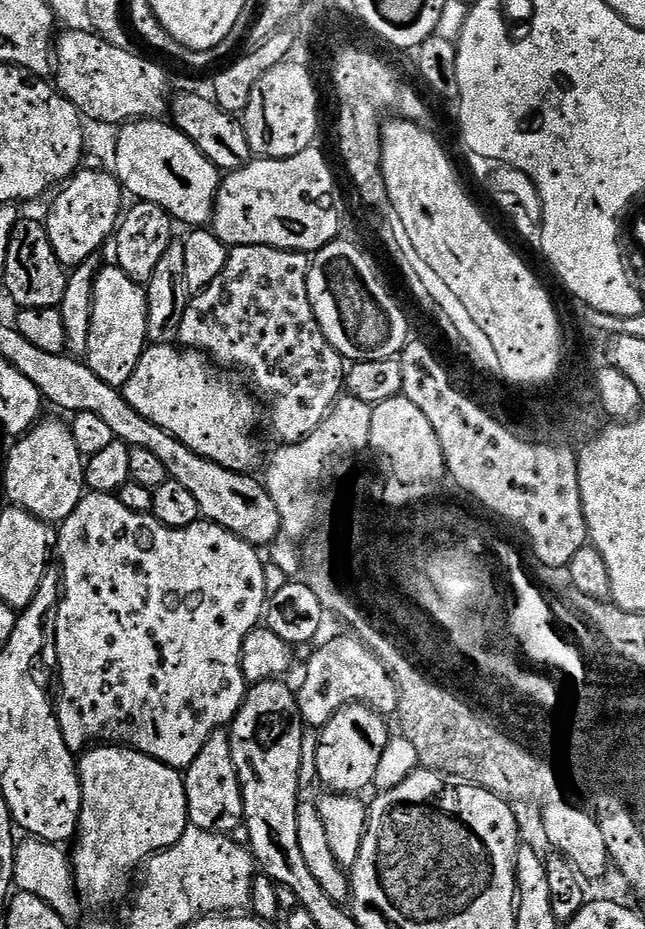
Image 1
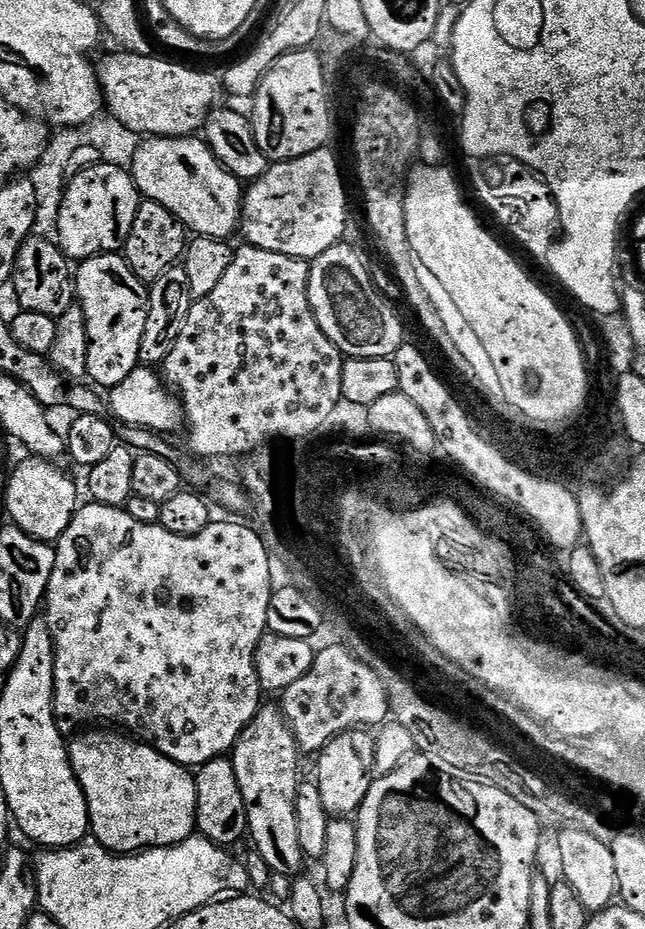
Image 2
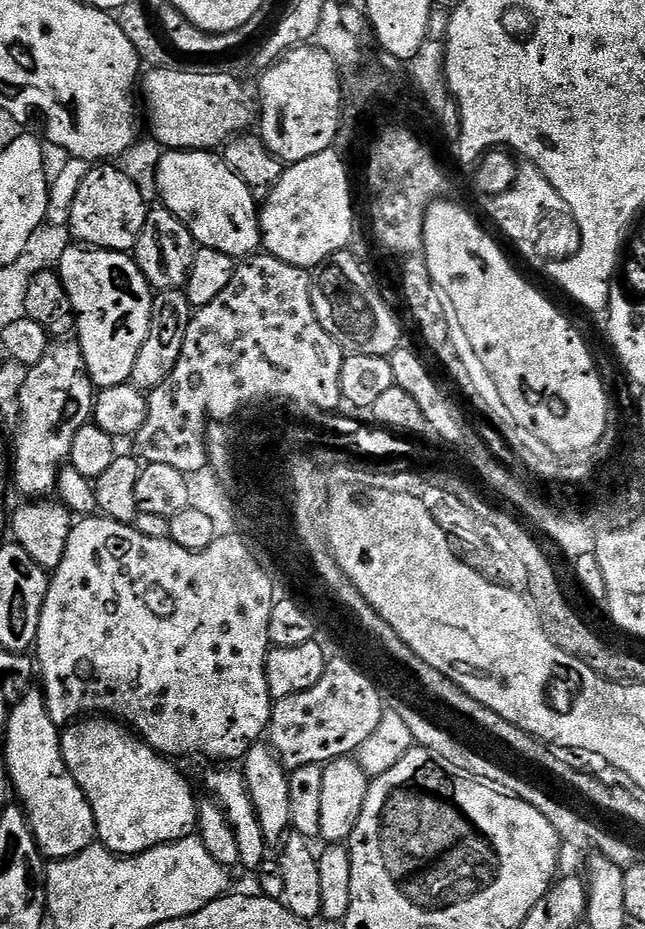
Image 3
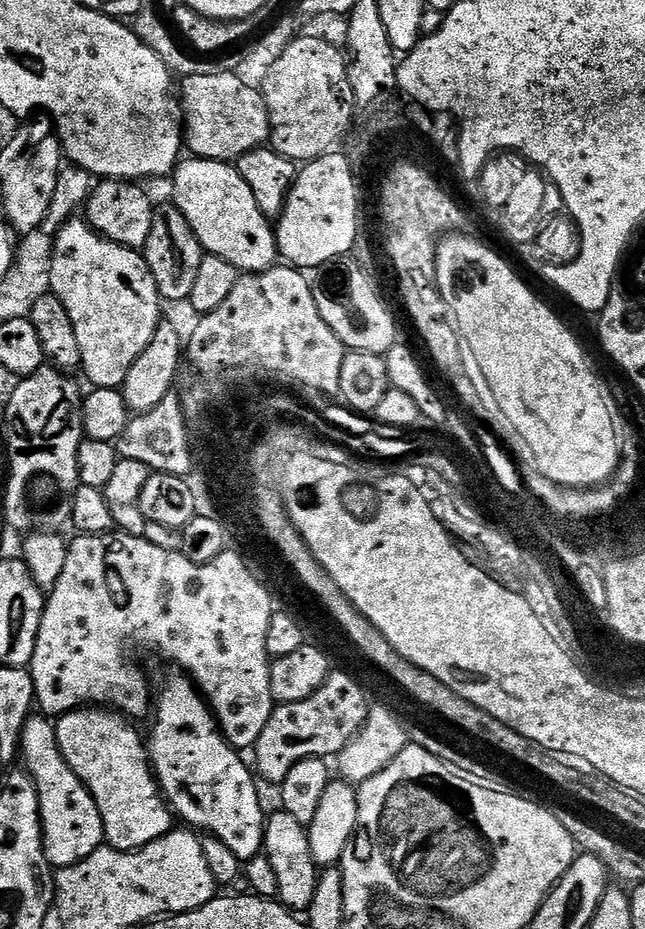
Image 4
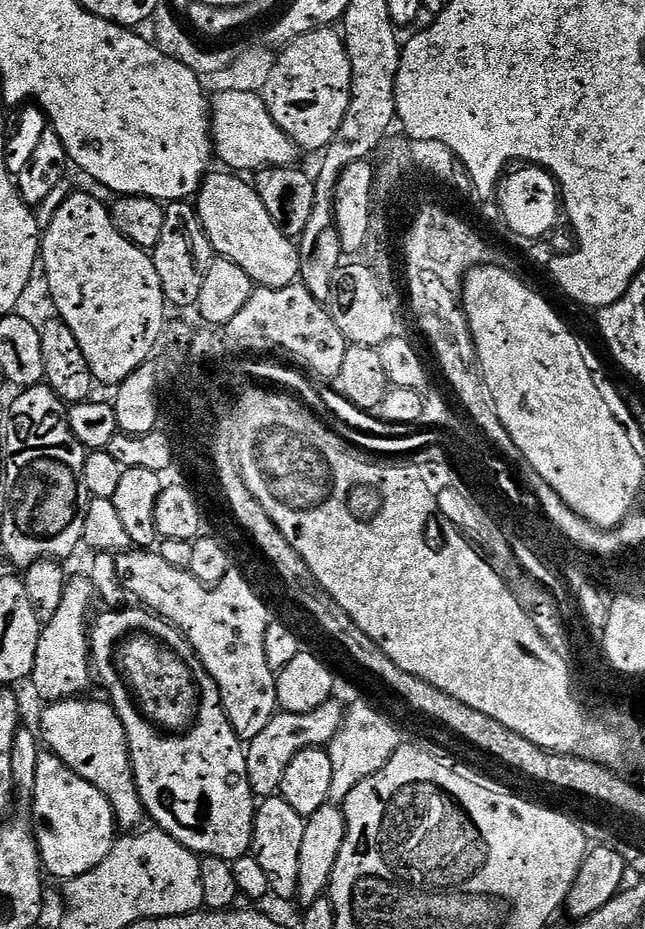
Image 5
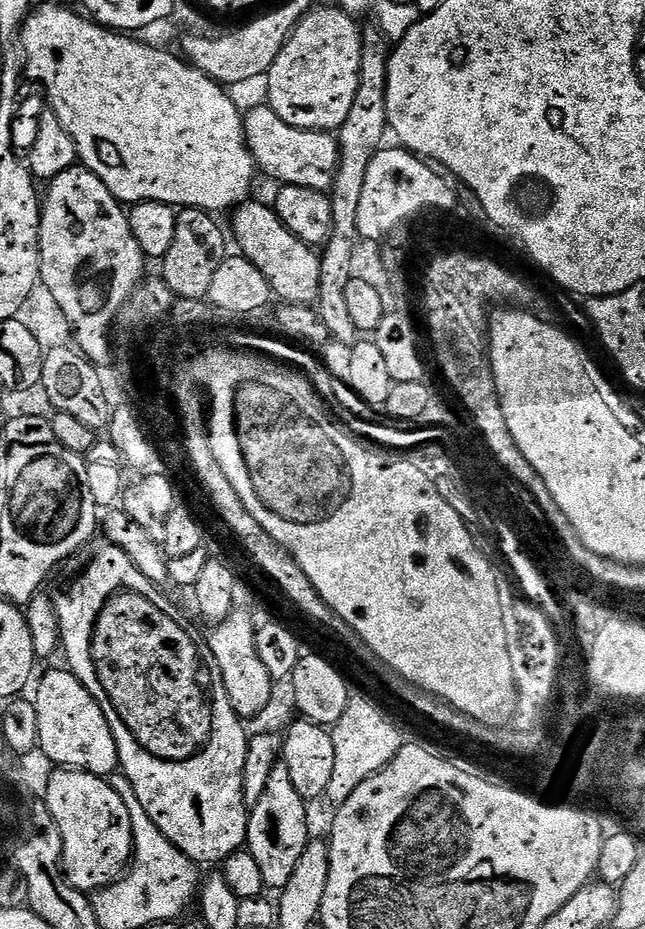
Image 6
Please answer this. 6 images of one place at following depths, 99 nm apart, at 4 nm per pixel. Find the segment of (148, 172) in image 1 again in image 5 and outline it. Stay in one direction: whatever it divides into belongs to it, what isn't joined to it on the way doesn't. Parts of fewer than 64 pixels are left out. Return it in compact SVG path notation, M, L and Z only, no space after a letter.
M228 170L209 171L205 175L194 200L196 213L212 243L213 253L221 260L234 262L250 274L253 285L262 288L281 288L300 280L300 250L293 237L282 234L266 214L262 198L247 179Z

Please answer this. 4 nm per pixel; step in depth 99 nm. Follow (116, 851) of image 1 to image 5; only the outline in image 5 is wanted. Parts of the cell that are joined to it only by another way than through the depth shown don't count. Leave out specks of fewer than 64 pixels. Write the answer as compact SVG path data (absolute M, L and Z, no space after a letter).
M88 698L58 700L45 707L48 709L40 720L41 729L39 728L43 743L54 755L62 758L62 762L66 762L66 766L70 766L74 774L86 778L90 786L106 794L121 829L139 829L143 825L140 823L146 820L146 811L132 773L132 754L128 751L126 730L111 703L103 699L84 699Z

